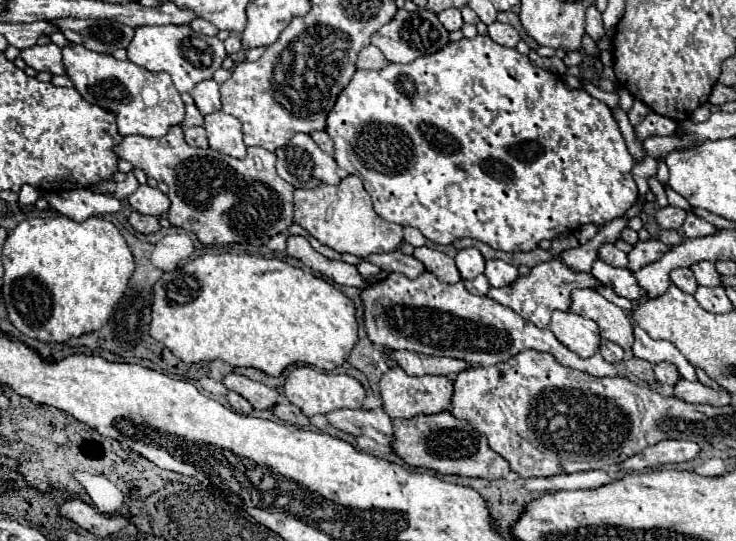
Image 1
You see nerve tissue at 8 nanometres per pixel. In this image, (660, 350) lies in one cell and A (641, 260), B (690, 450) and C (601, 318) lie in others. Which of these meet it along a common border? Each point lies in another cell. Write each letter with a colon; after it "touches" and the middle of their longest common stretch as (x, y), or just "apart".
A: apart
B: apart
C: touches (633, 338)

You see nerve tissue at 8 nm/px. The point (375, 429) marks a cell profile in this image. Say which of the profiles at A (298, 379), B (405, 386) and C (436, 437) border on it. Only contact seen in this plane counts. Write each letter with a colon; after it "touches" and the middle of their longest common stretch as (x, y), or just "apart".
A: touches (341, 409)
B: touches (386, 412)
C: touches (392, 432)

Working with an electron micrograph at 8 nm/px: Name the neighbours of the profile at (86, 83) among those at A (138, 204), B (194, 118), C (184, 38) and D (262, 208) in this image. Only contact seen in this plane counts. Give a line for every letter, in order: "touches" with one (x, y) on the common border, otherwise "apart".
A: apart
B: touches (184, 114)
C: touches (156, 71)
D: touches (153, 137)

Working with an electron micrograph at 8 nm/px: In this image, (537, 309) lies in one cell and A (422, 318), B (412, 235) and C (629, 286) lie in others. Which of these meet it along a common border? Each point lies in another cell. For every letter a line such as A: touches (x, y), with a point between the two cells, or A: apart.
A: touches (515, 311)
B: apart
C: touches (596, 277)

